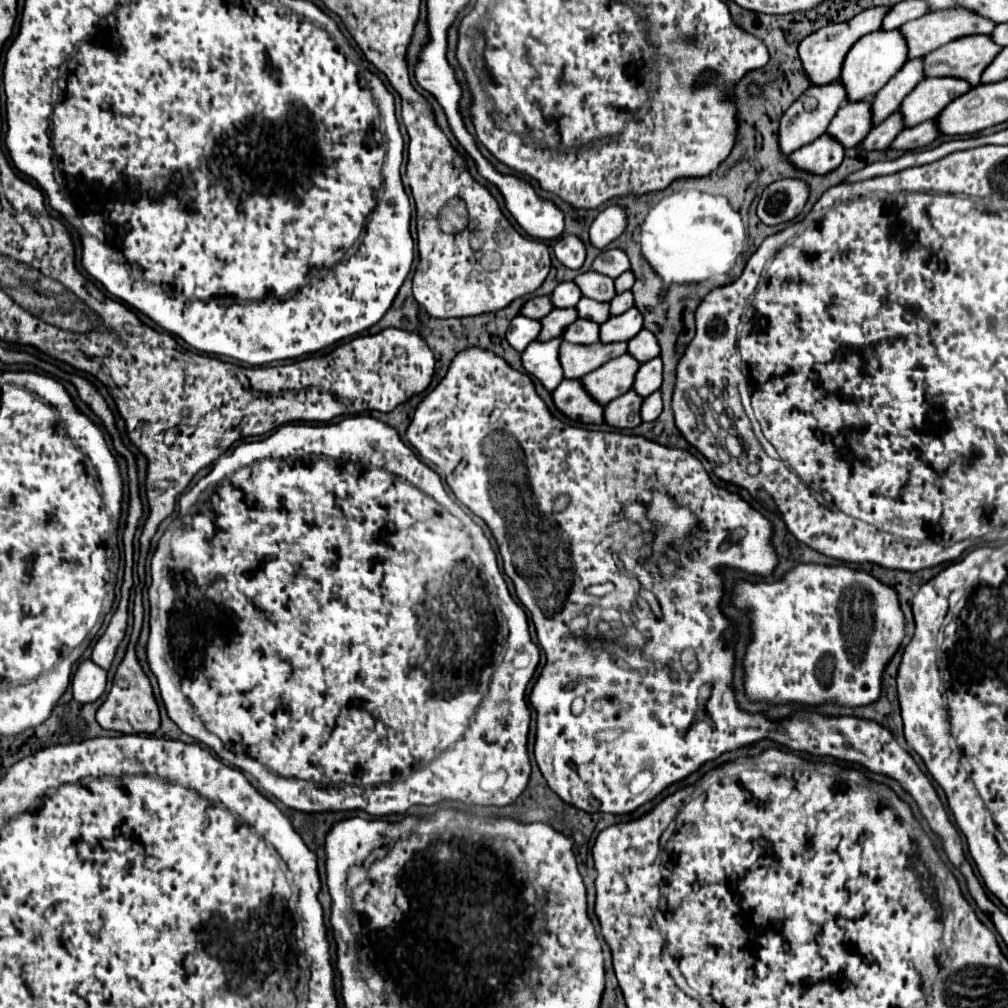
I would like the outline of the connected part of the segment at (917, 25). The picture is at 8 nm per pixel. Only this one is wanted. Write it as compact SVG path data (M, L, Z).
M947 9L945 13L927 13L923 17L919 17L917 21L909 21L905 23L899 31L907 43L907 59L917 59L917 57L925 57L931 51L939 49L941 45L955 41L959 37L967 37L967 35L989 35L991 29L995 25L985 21L983 17L977 17L973 13L969 13L969 9Z

